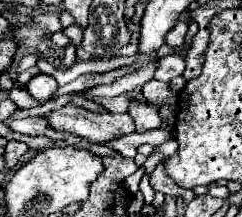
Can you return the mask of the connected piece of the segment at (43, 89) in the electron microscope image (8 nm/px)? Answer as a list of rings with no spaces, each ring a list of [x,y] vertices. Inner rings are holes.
[[[40,73],[38,77],[34,77],[26,87],[28,87],[28,93],[36,101],[50,101],[54,97],[54,93],[58,91],[56,79],[52,75],[44,75],[44,73]]]

